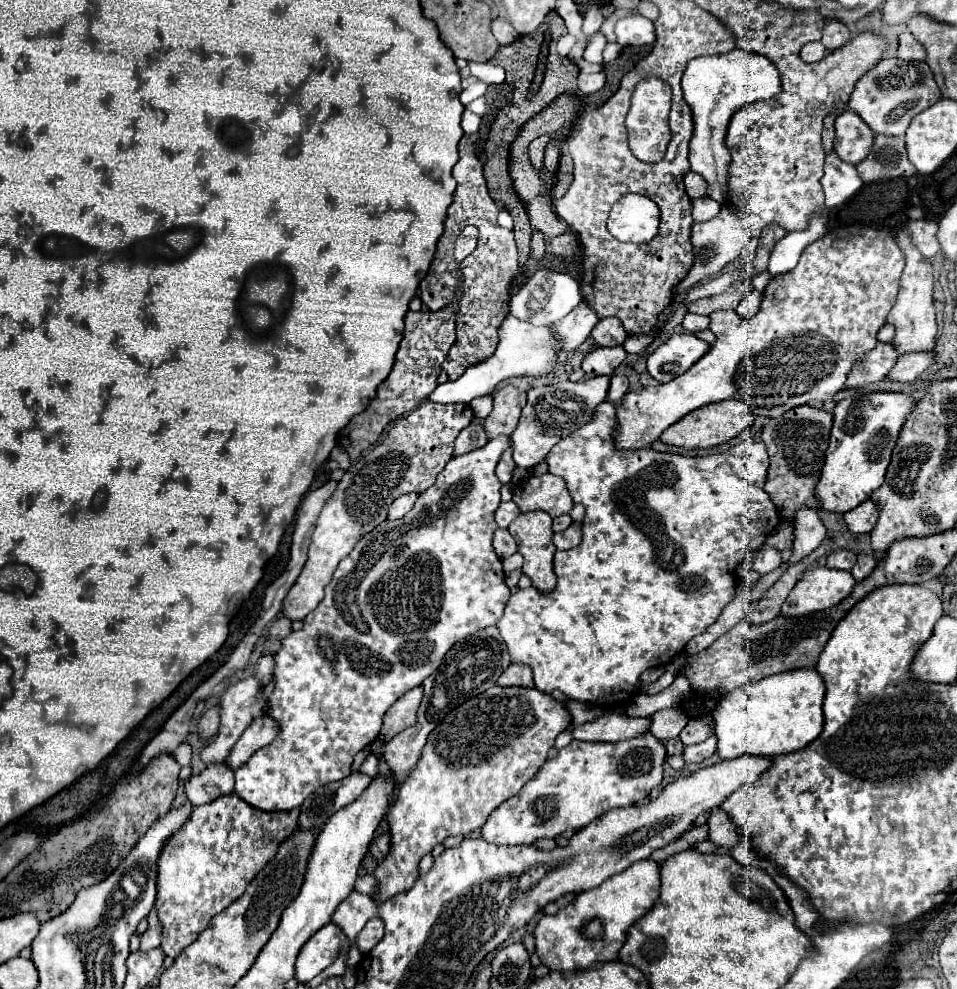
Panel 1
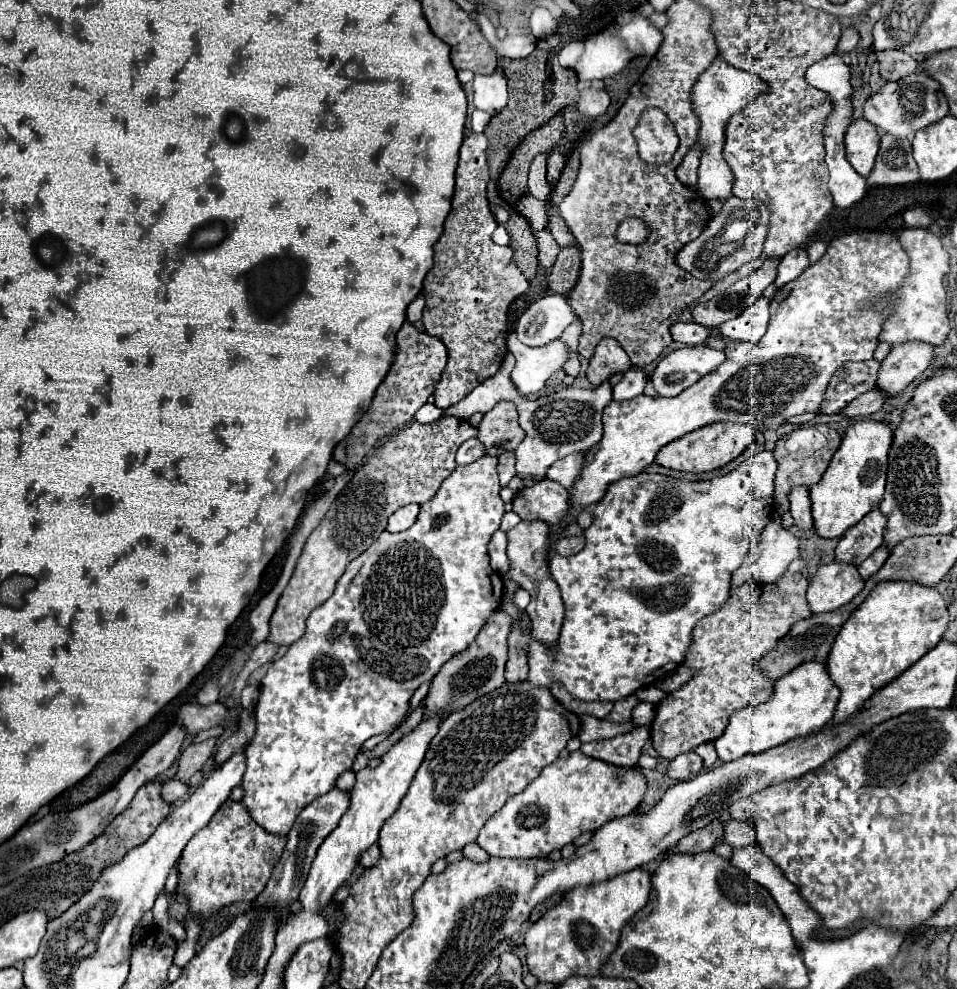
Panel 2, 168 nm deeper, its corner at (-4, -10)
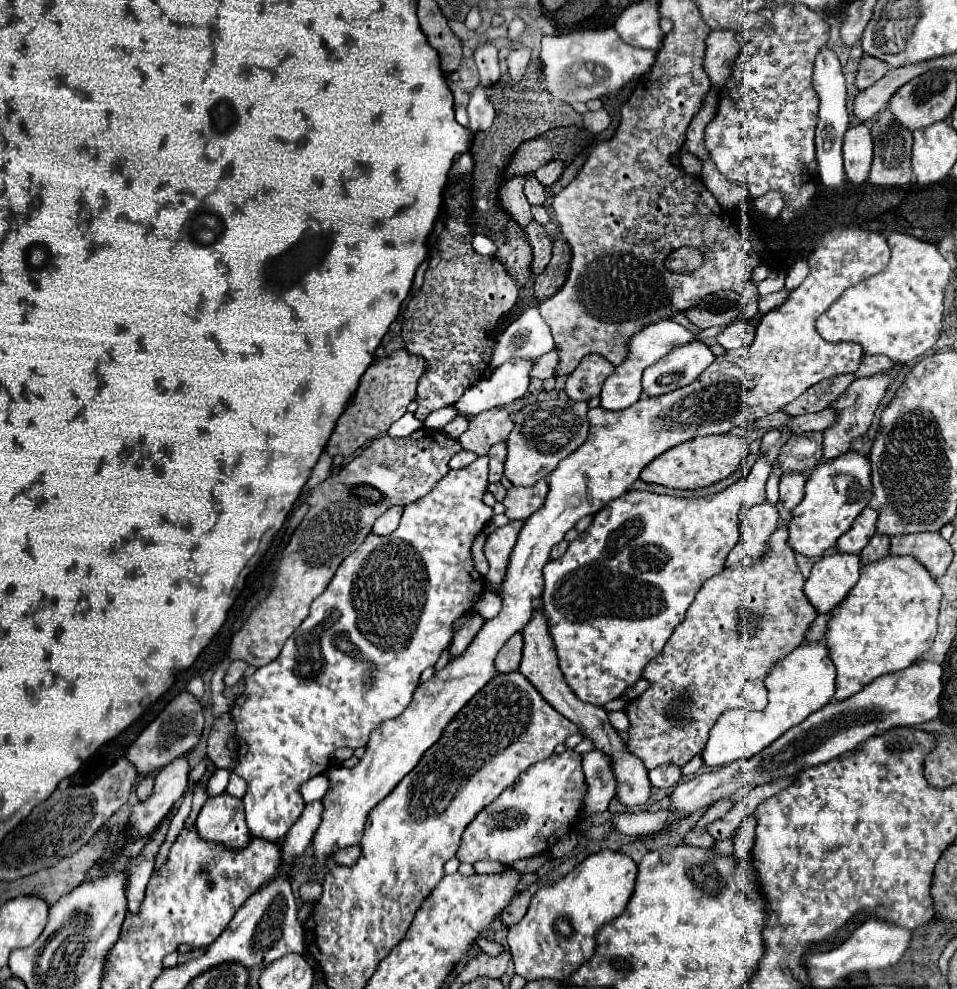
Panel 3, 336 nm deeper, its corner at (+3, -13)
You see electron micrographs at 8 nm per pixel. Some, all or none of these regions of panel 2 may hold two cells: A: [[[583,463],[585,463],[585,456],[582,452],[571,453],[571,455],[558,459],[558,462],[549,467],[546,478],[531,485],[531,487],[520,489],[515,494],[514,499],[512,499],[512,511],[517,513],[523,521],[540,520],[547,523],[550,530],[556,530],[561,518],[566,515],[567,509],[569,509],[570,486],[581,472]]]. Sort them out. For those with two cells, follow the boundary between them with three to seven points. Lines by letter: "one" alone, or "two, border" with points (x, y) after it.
A: two, border (545, 478), (556, 480), (568, 491)

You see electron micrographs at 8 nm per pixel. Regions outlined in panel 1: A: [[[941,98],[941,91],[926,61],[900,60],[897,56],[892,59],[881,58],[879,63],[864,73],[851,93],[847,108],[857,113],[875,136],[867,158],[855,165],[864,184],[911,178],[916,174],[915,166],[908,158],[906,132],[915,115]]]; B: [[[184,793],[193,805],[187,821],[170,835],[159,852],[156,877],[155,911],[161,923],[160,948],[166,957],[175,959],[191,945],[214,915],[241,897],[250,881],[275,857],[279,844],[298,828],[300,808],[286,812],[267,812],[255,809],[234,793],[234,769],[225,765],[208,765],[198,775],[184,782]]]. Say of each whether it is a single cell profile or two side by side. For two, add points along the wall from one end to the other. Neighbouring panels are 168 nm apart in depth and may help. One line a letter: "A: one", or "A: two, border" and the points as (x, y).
A: two, border (875, 136), (880, 133), (902, 135), (904, 137)
B: two, border (233, 792), (222, 794), (204, 804), (193, 806)

